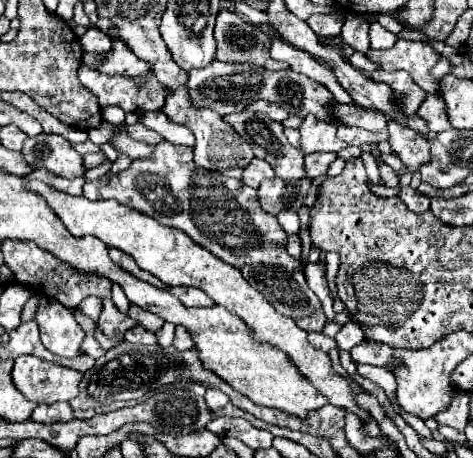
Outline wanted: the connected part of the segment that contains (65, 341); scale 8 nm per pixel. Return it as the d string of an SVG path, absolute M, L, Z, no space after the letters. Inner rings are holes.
M41 298L35 320L41 330L41 342L59 356L79 356L85 330L77 324L73 312L53 298Z

